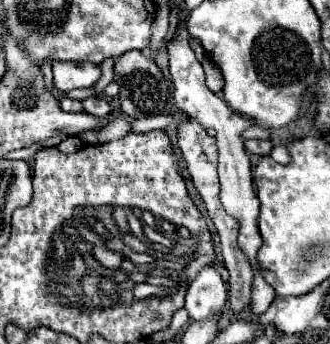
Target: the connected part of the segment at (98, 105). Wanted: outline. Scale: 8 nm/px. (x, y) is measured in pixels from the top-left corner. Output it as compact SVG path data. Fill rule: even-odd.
M97 95L97 97L87 97L87 99L83 99L81 103L83 103L85 113L91 113L91 115L95 115L95 117L107 117L107 115L111 113L109 103L107 103L101 95Z

